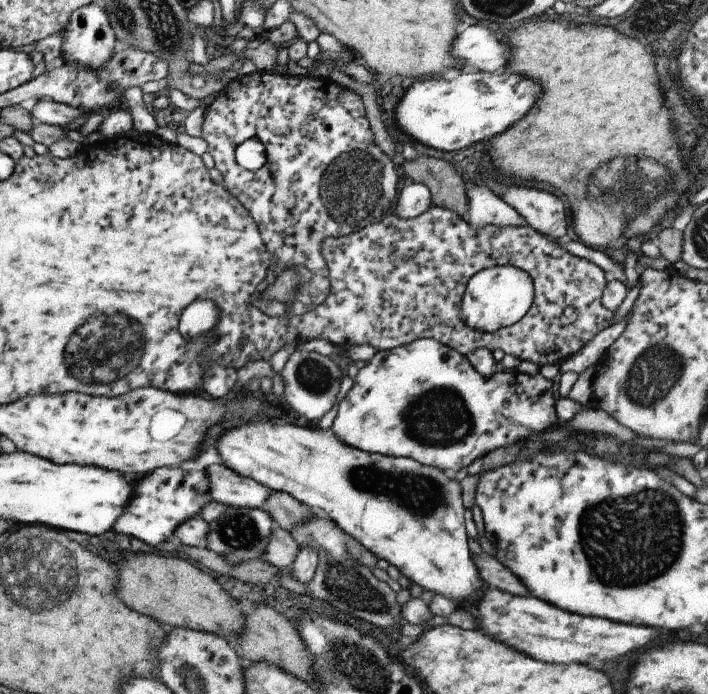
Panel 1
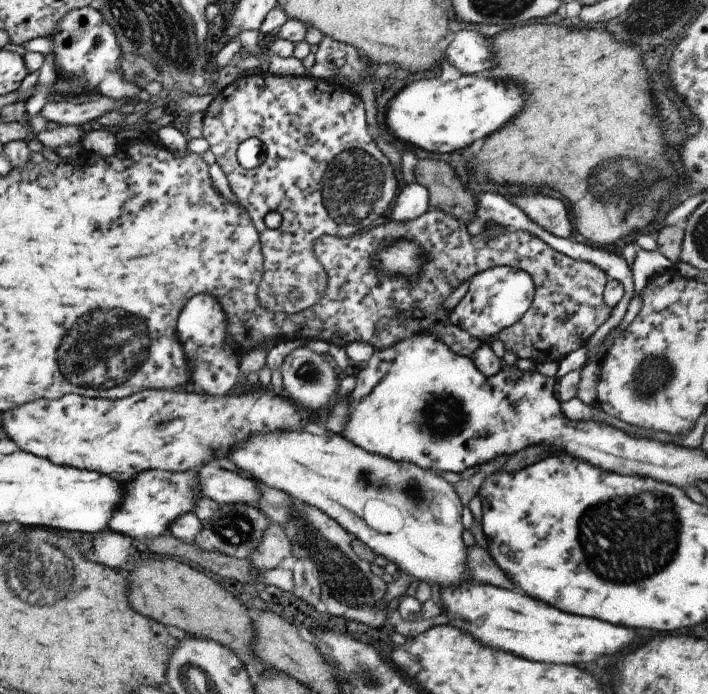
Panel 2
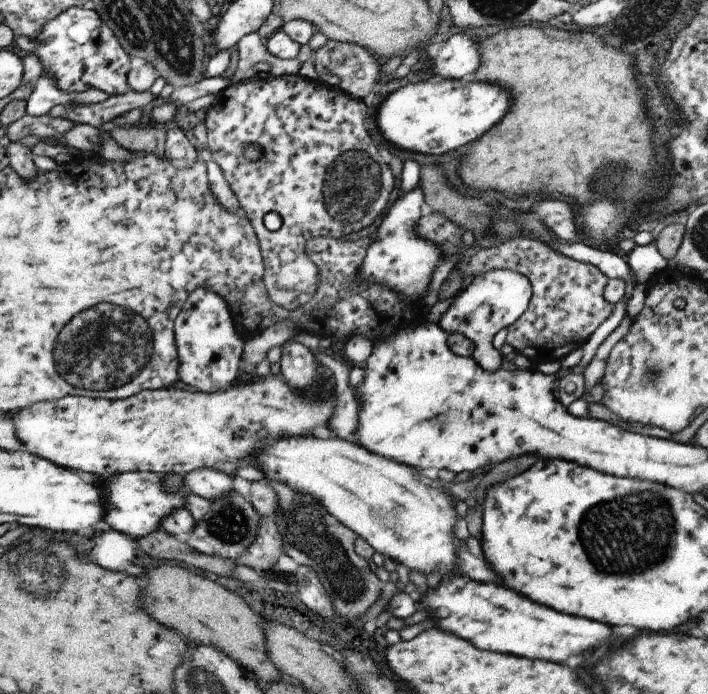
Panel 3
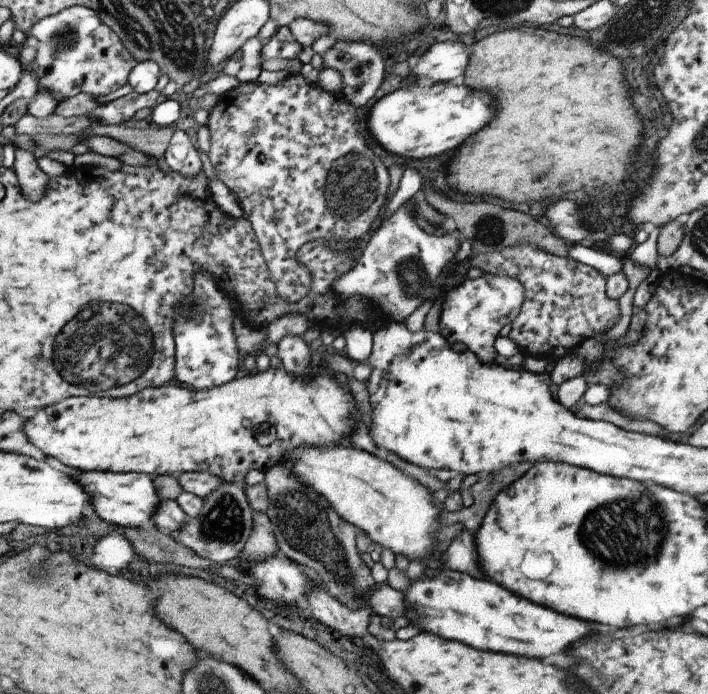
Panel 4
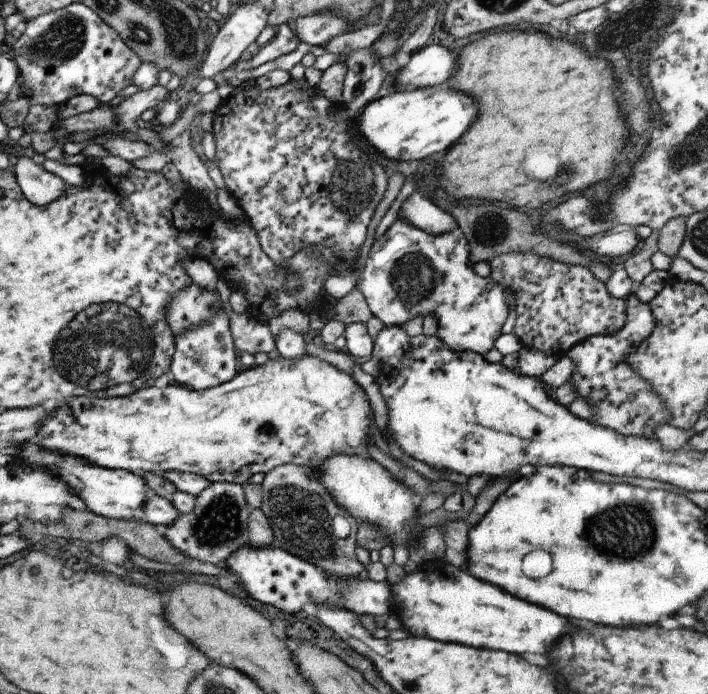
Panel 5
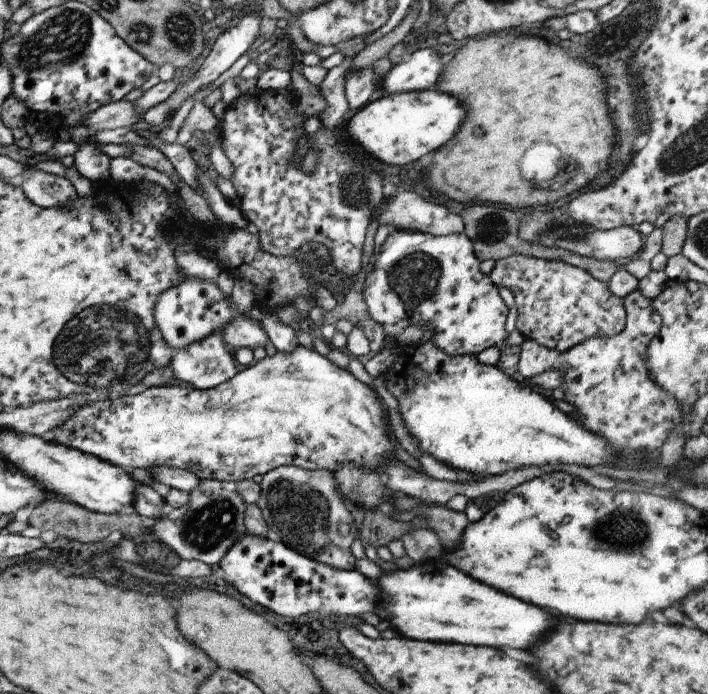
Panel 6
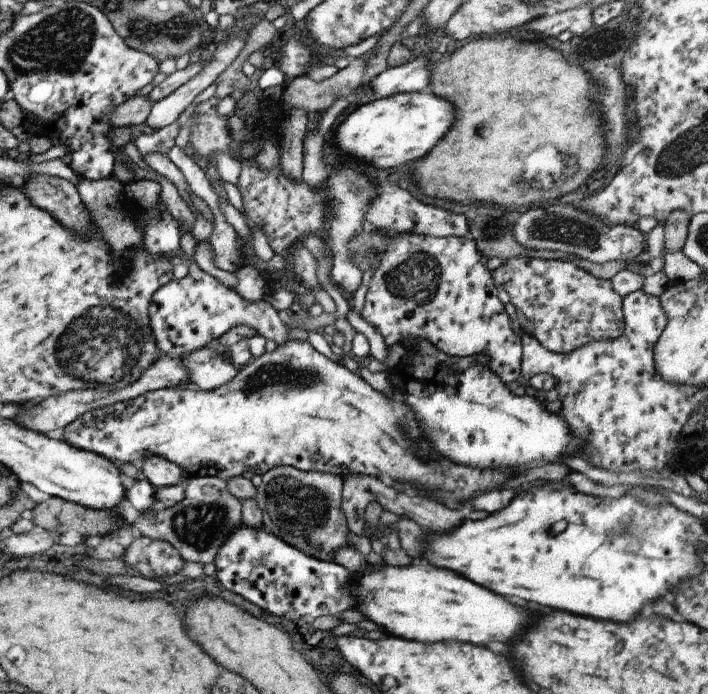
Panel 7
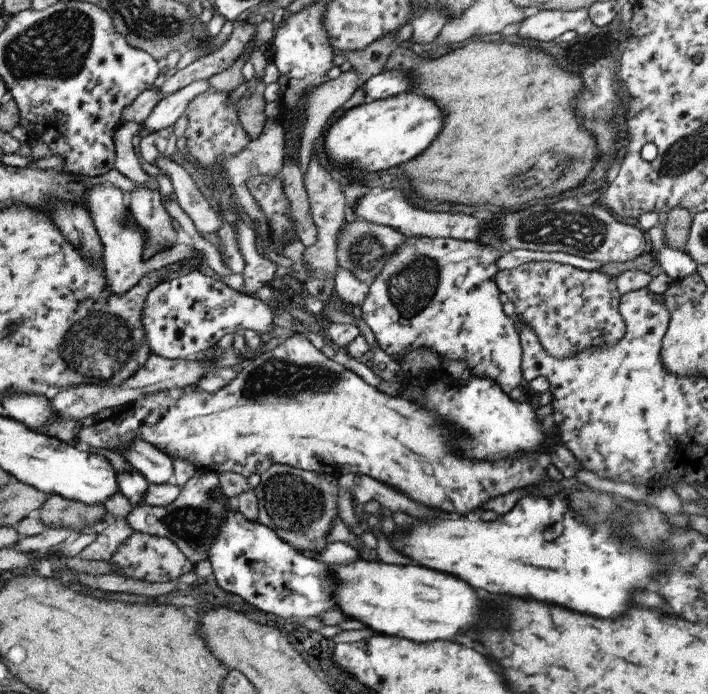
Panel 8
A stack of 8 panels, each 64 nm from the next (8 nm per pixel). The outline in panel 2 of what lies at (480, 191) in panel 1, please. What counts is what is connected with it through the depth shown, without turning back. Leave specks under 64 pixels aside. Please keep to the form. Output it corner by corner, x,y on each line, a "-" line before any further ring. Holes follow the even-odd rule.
488,192
485,194
476,195
477,198
477,209
474,220
466,227
467,232
470,235
480,235
485,226
490,222
498,223
506,229
512,231
526,231
531,236
542,239
546,244
549,244
554,250
561,252
562,254
568,255
570,258
579,261
586,261
596,266
599,266
606,274
608,278
616,279
619,283
623,284
625,293
623,294
622,300
616,303
616,306
612,307
611,315
596,329
596,332
591,336
591,339
585,344
587,350
588,361
594,358
598,358
601,354
602,343
607,337
621,325
625,312
627,311
630,299
634,295
634,279
633,272
628,264
624,260
624,257
620,257
618,254
614,254
605,248
593,248
582,242
572,242
572,240
565,239
562,237
554,236
551,232
548,232
542,225
536,224
518,205
510,202
505,196
501,196
497,193

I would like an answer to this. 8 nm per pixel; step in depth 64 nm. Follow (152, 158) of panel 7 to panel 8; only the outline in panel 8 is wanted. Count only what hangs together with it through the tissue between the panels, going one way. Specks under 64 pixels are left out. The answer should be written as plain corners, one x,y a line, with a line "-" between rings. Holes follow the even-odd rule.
169,157
156,161
154,165
170,178
179,205
192,219
198,232
216,233
222,228
224,218
210,205
182,165
170,160

